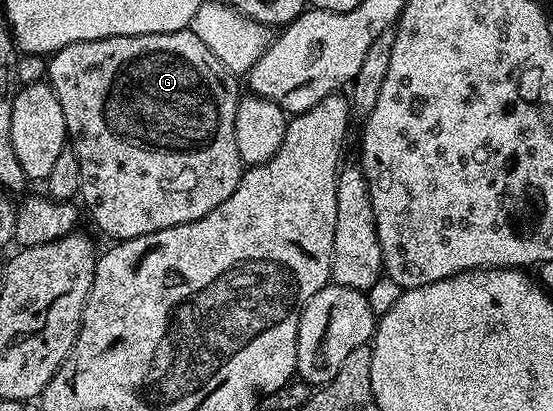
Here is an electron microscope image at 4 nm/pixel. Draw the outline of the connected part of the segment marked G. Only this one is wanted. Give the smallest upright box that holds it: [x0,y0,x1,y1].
[47,29,243,241]

